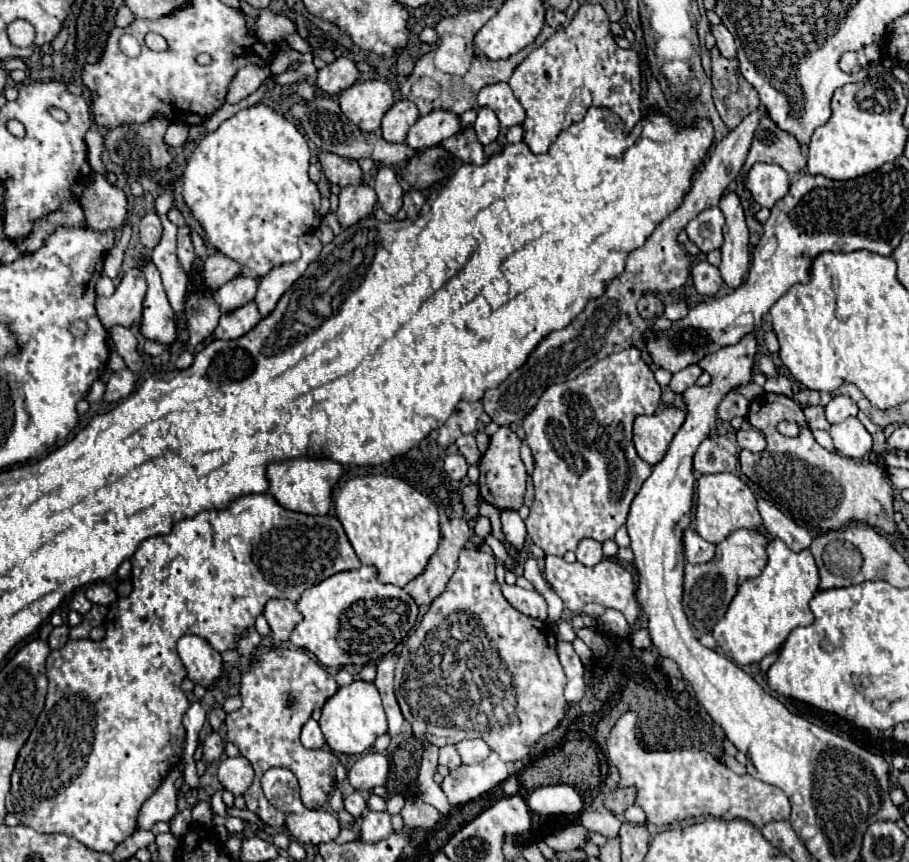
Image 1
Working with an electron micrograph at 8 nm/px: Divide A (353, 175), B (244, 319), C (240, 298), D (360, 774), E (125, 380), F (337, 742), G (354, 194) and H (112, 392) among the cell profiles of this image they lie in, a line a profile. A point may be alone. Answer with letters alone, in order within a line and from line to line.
A
B
C
D
E H
F
G

